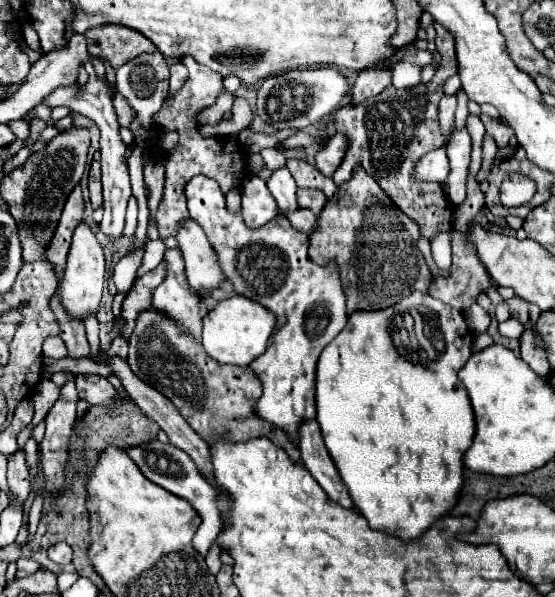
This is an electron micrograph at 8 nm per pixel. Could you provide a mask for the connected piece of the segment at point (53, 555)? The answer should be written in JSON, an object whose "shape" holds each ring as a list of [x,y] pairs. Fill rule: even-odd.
{"shape":[[[55,543],[53,547],[49,547],[49,559],[59,563],[59,565],[67,565],[71,563],[71,547],[67,543]]]}

